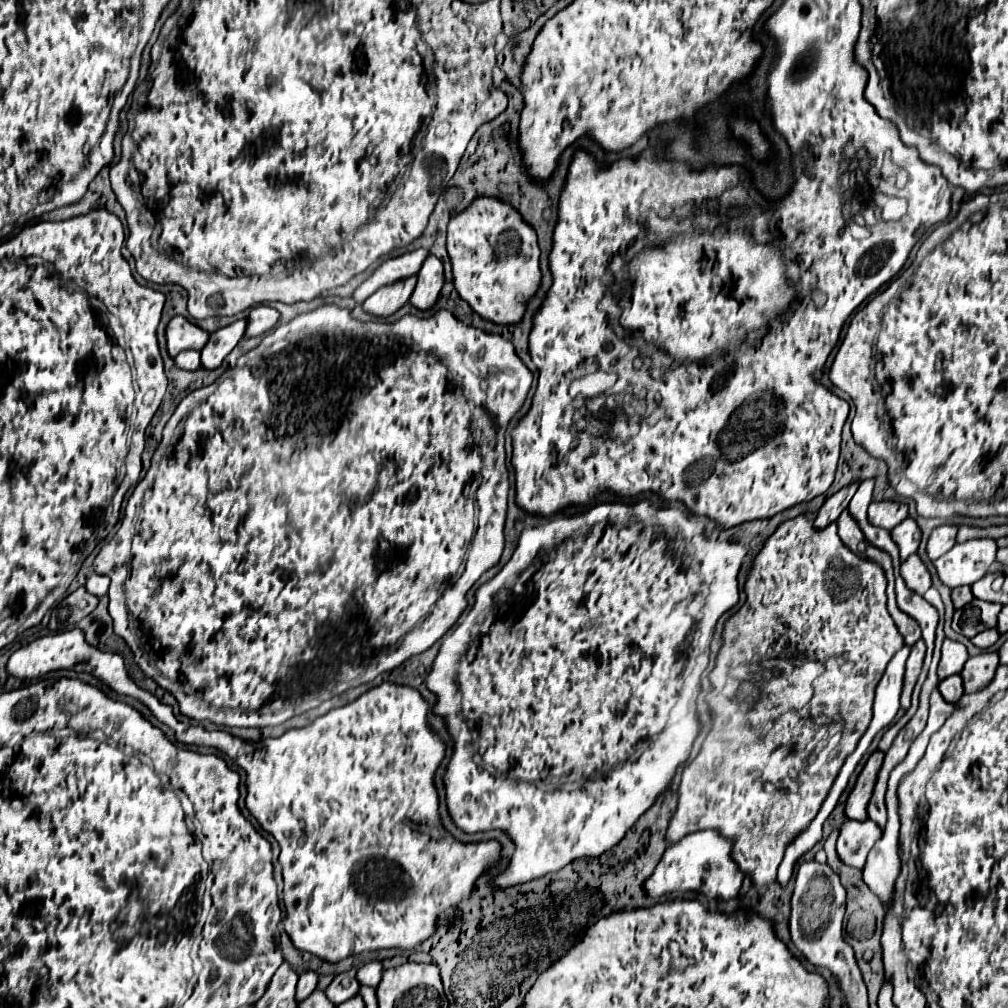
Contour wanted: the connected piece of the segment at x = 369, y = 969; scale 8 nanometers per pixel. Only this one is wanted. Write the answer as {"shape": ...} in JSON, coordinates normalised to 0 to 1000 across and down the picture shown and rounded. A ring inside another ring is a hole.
{"shape":[[[371,952],[371,954],[363,956],[363,958],[359,958],[359,960],[355,962],[355,966],[353,966],[353,968],[355,968],[355,974],[357,974],[357,976],[373,980],[373,978],[375,978],[375,974],[379,972],[379,964],[381,964],[379,954],[377,954],[377,952]]]}

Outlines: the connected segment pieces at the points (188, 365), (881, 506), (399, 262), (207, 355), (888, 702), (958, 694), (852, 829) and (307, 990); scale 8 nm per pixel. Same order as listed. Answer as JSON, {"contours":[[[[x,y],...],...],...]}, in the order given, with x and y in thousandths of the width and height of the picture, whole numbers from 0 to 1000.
{"contours":[[[[183,347],[173,357],[175,357],[175,363],[183,365],[183,367],[196,367],[198,365],[198,349],[192,349],[192,347]]],[[[885,496],[865,498],[863,504],[861,504],[861,516],[867,522],[873,522],[873,524],[879,524],[879,526],[885,526],[899,512],[901,512],[901,502],[885,498]]],[[[413,246],[409,250],[403,250],[403,252],[397,252],[393,256],[385,256],[381,258],[349,292],[349,296],[353,300],[361,300],[367,292],[371,292],[375,286],[387,282],[387,280],[393,280],[397,276],[403,276],[403,274],[409,274],[417,268],[419,260],[423,258],[425,250],[419,248],[419,246]]],[[[234,317],[232,321],[208,331],[206,341],[200,345],[200,363],[206,367],[216,365],[220,361],[220,357],[242,335],[242,329],[244,329],[244,317]]],[[[897,641],[887,649],[883,655],[871,683],[869,683],[869,702],[867,702],[867,712],[859,724],[859,728],[853,732],[849,744],[861,744],[865,738],[867,730],[883,718],[883,714],[889,710],[893,704],[893,688],[895,688],[895,677],[897,677],[897,667],[899,667],[899,653],[903,651],[903,641]]],[[[946,669],[946,671],[938,673],[938,675],[935,675],[933,681],[931,681],[931,685],[933,685],[933,688],[935,688],[940,696],[950,696],[950,692],[954,692],[954,688],[956,688],[954,671],[952,671],[952,669]]],[[[839,813],[833,821],[833,831],[831,831],[833,853],[841,859],[857,861],[859,849],[871,835],[871,831],[875,831],[875,823],[867,815]]],[[[302,964],[296,972],[296,980],[294,980],[294,994],[300,994],[304,992],[312,982],[313,982],[313,976],[315,976],[315,966],[313,964]]]]}

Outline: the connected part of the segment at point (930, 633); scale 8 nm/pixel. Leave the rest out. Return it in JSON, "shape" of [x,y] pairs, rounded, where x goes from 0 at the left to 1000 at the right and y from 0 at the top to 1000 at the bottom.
{"shape":[[[879,546],[885,552],[887,558],[887,569],[889,569],[889,593],[891,593],[891,601],[895,607],[899,607],[901,611],[905,611],[907,615],[911,615],[913,623],[915,623],[915,633],[919,635],[919,653],[917,653],[917,667],[923,661],[923,653],[925,653],[925,645],[927,645],[927,631],[929,631],[929,621],[931,621],[931,605],[919,597],[913,589],[907,589],[901,585],[901,581],[895,577],[893,569],[891,569],[891,546]]]}

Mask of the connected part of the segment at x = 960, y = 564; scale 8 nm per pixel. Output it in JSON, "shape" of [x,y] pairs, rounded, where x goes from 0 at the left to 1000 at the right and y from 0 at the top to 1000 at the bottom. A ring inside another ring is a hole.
{"shape":[[[964,534],[948,540],[937,552],[933,552],[927,562],[938,581],[964,581],[980,567],[988,554],[988,546],[990,542],[986,534]]]}

